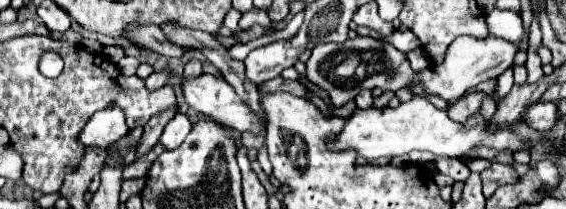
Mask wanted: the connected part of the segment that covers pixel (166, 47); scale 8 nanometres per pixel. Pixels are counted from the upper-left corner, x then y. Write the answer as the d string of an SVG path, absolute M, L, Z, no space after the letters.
M159 25L129 27L129 35L135 43L139 43L139 47L153 49L153 51L157 51L161 55L167 55L167 57L177 57L179 59L181 55L187 53L185 47L179 47L179 45L171 43Z

